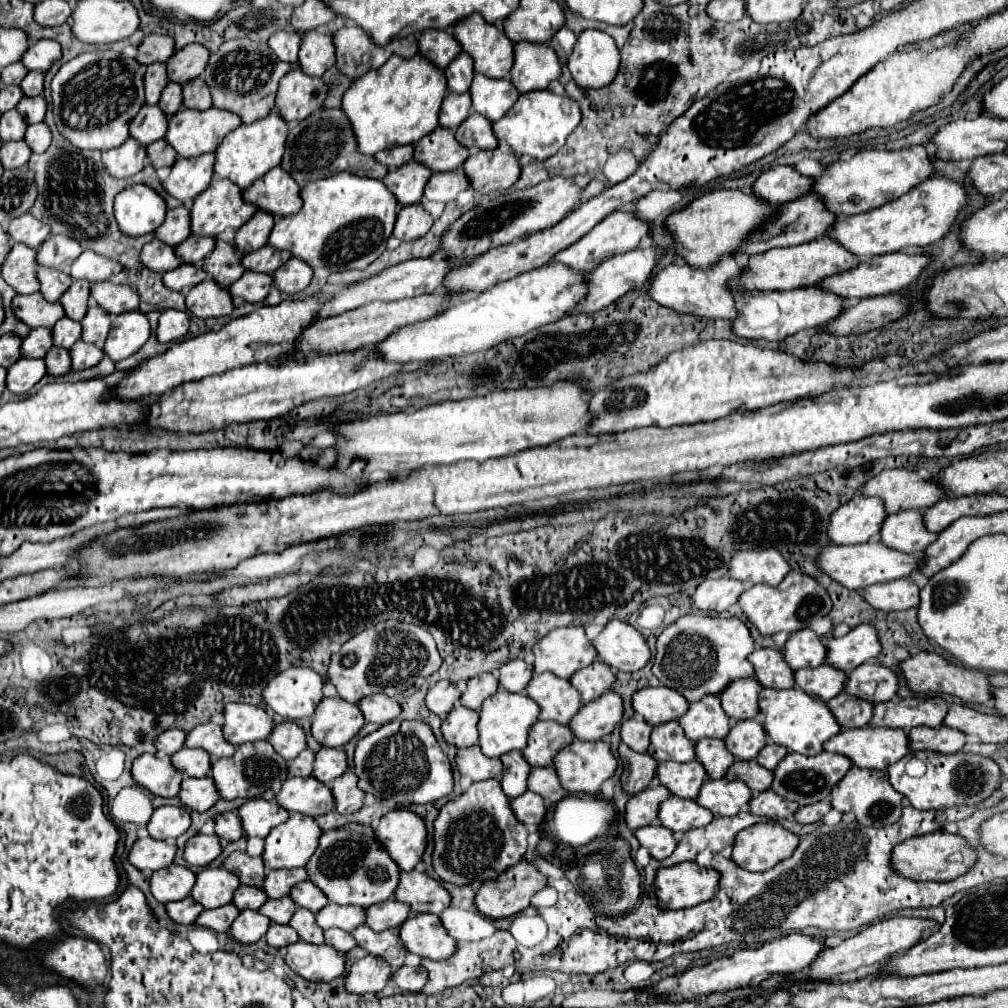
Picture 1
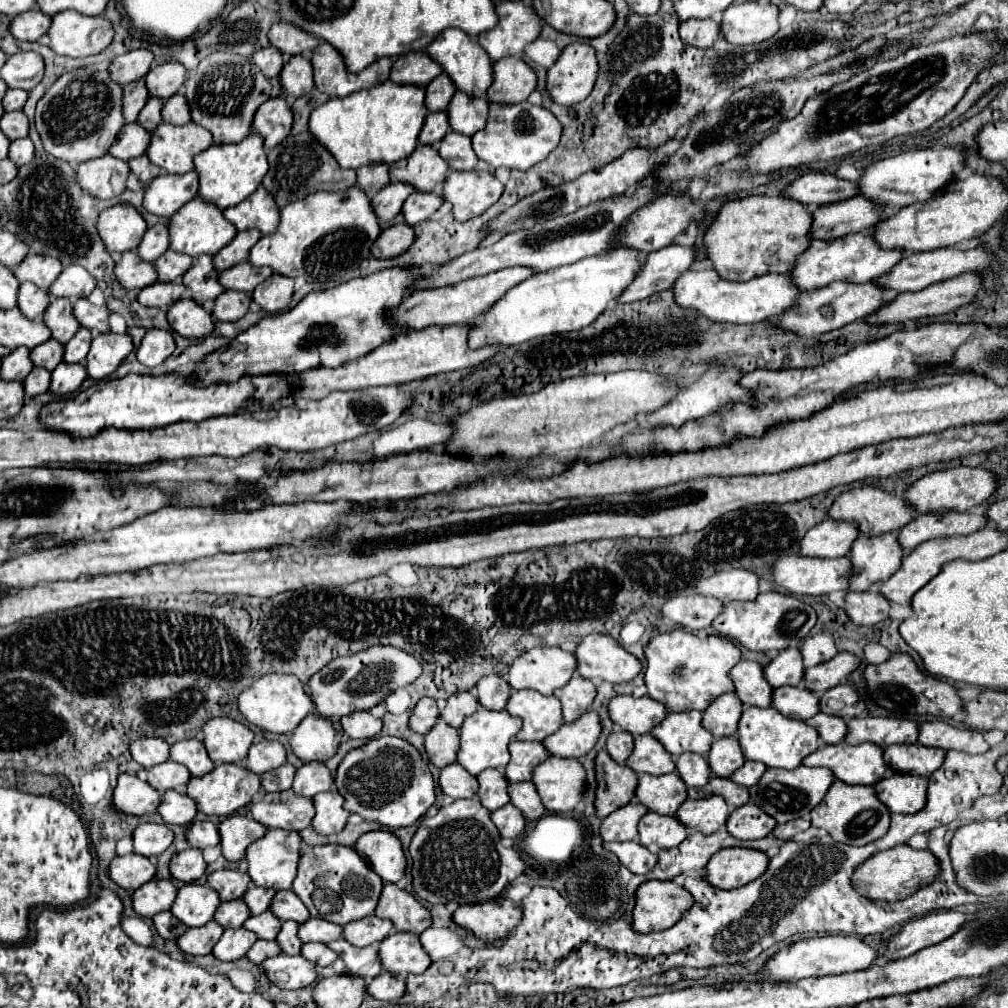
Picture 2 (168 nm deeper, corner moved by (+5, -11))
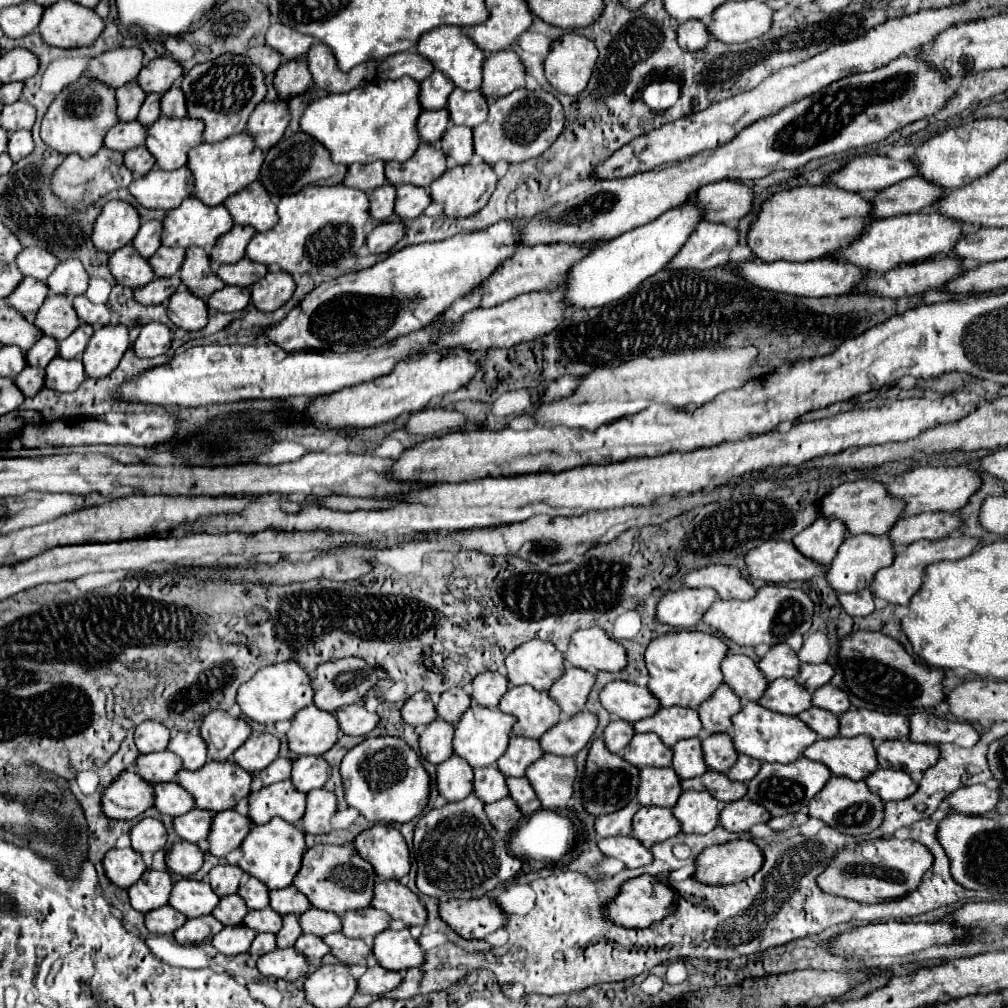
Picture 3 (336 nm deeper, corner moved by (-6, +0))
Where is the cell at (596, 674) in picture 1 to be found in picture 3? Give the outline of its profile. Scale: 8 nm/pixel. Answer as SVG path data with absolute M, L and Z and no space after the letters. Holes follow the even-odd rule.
M566 662L564 676L556 680L548 692L552 698L556 698L566 716L574 716L580 710L584 710L584 704L590 696L594 682L596 682L594 674Z

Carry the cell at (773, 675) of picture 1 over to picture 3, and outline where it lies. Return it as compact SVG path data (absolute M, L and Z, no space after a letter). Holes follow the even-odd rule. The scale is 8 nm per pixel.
M744 654L726 656L722 662L724 682L732 686L732 690L740 696L741 704L760 700L760 696L768 688L766 676L760 672L758 664Z

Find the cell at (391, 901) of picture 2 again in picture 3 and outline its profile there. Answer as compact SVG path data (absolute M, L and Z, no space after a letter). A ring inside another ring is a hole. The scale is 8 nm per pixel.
M376 880L372 906L388 912L394 920L402 920L406 926L424 926L428 920L428 910L420 898L398 880Z

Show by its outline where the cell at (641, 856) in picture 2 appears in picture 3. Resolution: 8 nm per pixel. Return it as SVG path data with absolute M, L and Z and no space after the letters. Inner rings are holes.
M612 836L612 838L602 838L598 842L600 850L606 856L618 858L626 864L626 868L640 868L652 862L652 852L636 838L632 836Z

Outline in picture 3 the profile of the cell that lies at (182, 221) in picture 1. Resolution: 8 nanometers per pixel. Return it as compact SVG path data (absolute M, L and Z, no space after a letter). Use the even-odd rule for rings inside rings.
M146 220L146 222L142 222L140 232L138 232L138 234L134 236L134 240L132 240L134 248L136 248L142 256L150 258L150 256L162 246L162 242L160 242L162 230L164 230L164 226L162 226L160 220Z

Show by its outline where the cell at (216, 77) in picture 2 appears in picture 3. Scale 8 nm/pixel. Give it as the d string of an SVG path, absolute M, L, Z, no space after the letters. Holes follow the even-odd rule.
M220 54L214 60L194 66L188 74L184 74L182 90L186 94L188 116L204 120L204 142L220 142L234 134L246 130L246 122L252 110L266 96L264 72L252 64L246 54Z

